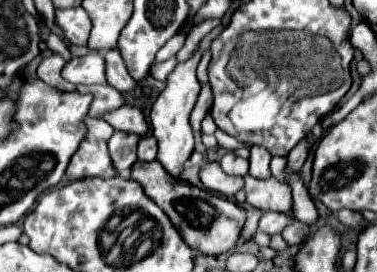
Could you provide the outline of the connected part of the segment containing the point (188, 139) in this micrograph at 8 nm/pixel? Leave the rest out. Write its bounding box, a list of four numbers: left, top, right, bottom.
[150,23,226,177]

